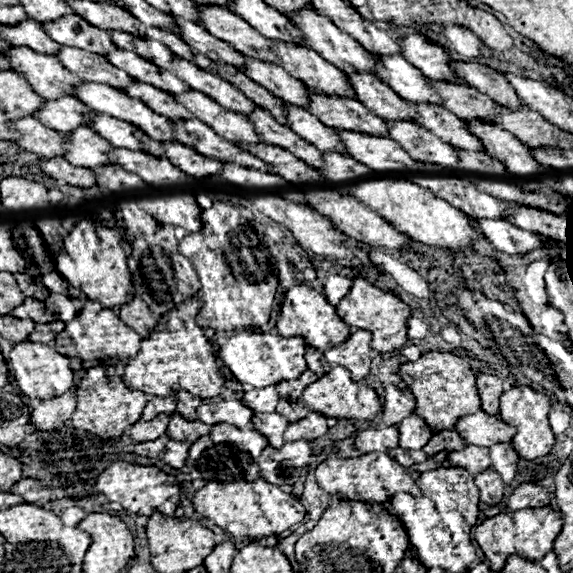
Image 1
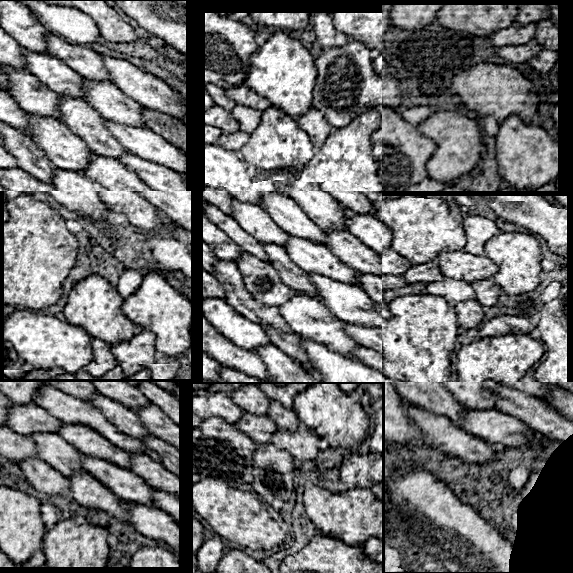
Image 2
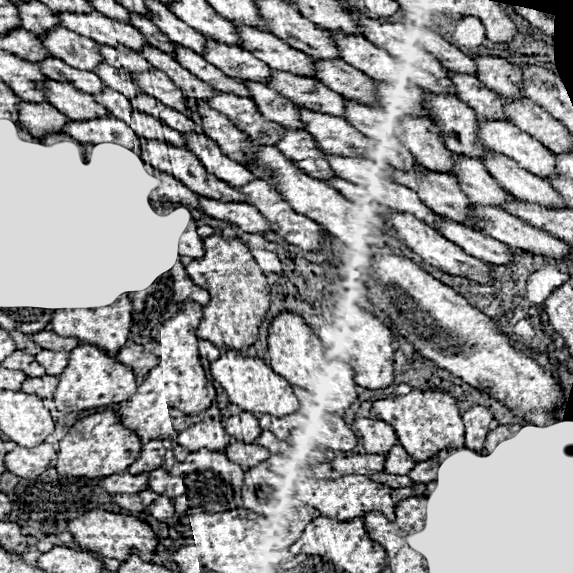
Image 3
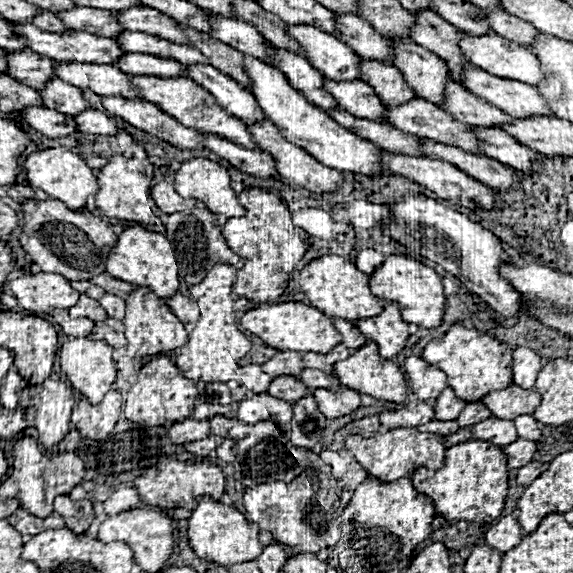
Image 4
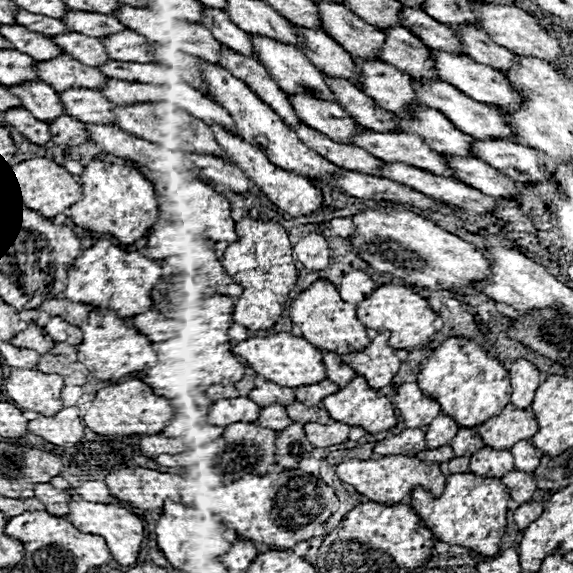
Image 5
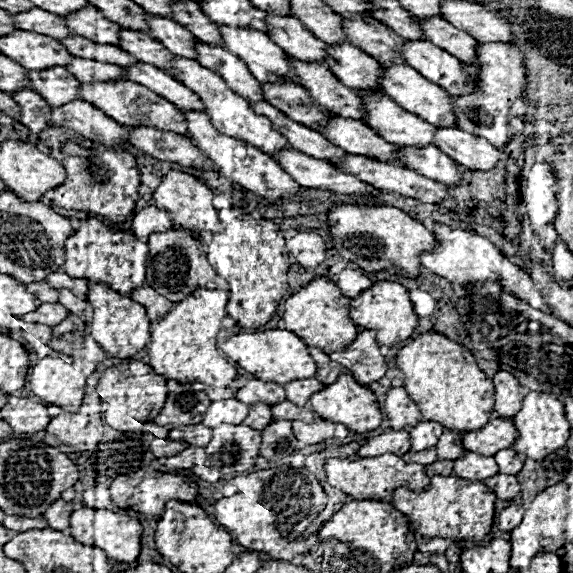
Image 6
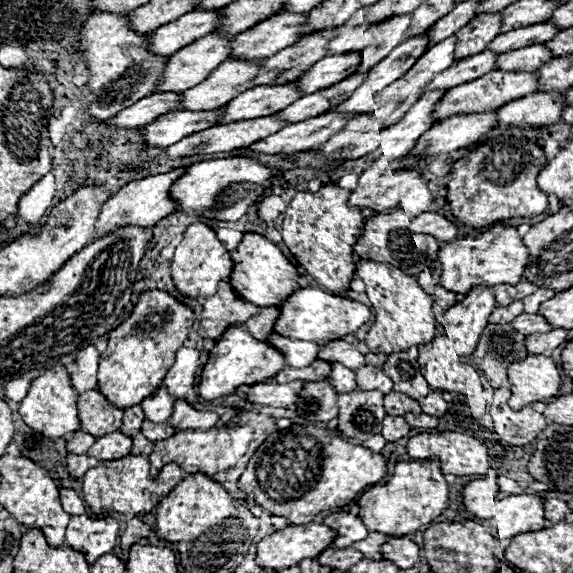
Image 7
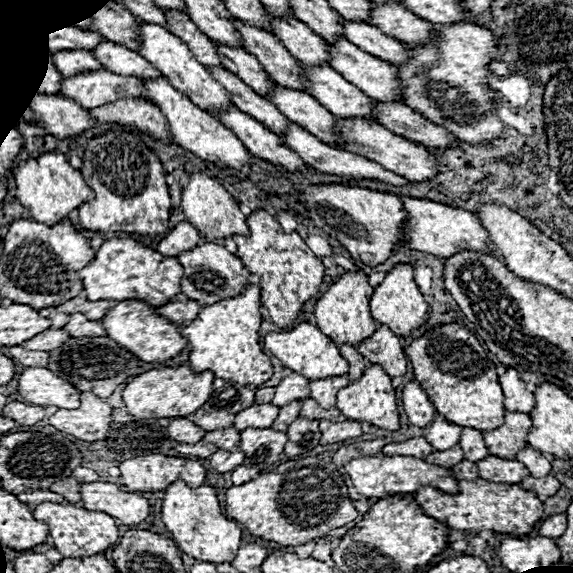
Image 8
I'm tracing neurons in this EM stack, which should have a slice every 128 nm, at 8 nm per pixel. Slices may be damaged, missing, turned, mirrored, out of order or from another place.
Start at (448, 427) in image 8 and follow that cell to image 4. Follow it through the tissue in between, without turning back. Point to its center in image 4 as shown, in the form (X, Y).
(448, 407)

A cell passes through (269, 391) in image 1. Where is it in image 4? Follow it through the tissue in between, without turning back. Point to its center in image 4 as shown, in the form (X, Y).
(287, 363)

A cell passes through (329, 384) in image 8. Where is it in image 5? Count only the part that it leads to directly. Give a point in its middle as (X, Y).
(311, 395)

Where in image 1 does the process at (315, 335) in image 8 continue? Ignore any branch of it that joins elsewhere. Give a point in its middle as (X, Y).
(258, 359)

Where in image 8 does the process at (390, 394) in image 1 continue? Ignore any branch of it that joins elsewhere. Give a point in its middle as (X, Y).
(418, 405)

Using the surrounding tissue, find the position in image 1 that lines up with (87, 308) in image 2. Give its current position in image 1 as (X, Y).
(295, 318)

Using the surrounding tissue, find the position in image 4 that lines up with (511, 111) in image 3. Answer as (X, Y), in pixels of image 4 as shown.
(527, 41)

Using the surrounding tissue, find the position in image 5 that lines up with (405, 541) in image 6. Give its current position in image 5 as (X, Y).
(418, 539)

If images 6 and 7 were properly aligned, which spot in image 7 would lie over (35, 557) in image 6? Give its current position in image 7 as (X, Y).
(572, 549)

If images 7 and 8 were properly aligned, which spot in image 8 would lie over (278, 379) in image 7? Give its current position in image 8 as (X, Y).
(343, 420)

